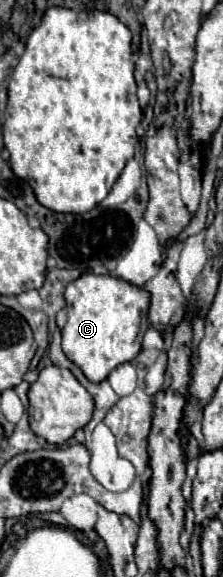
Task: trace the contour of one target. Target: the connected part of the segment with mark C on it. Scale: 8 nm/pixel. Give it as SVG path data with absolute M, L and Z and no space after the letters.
M83 273L65 289L67 325L63 327L63 353L91 383L101 383L119 365L133 361L141 351L143 335L149 329L149 295L141 287L113 275Z

